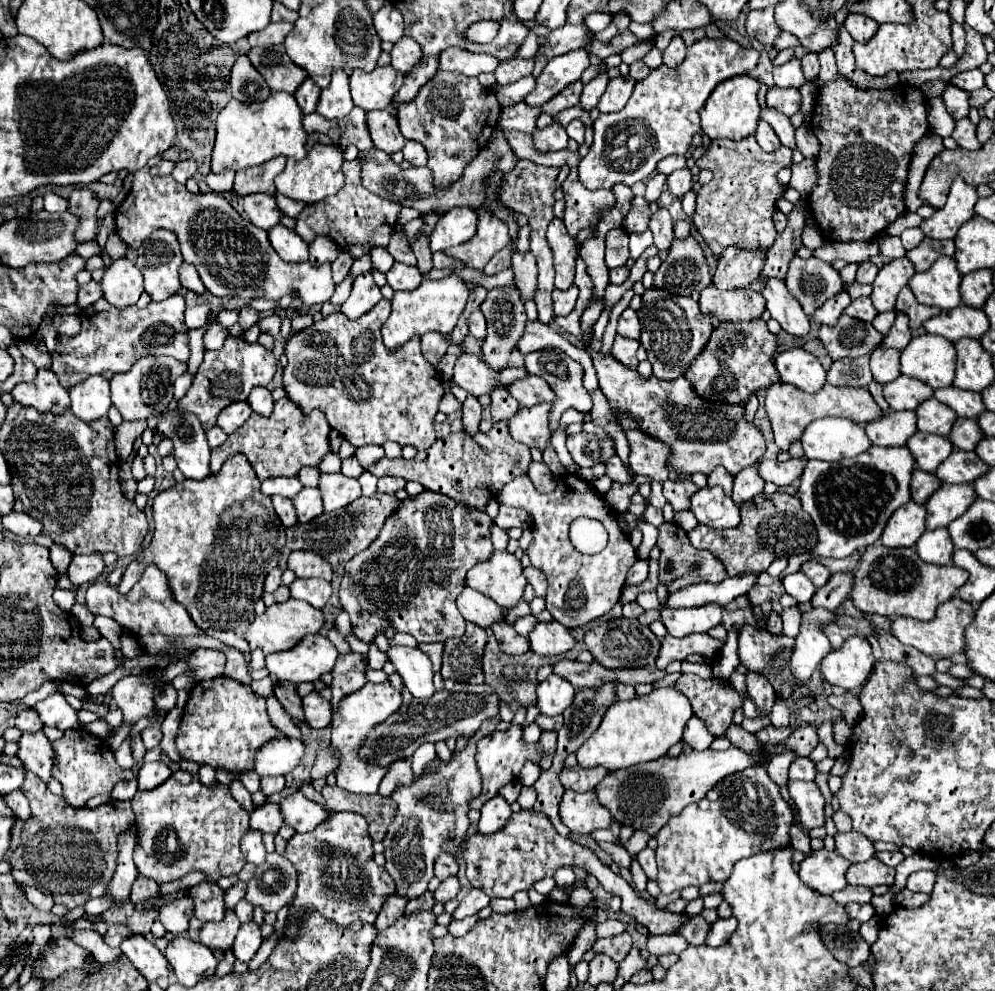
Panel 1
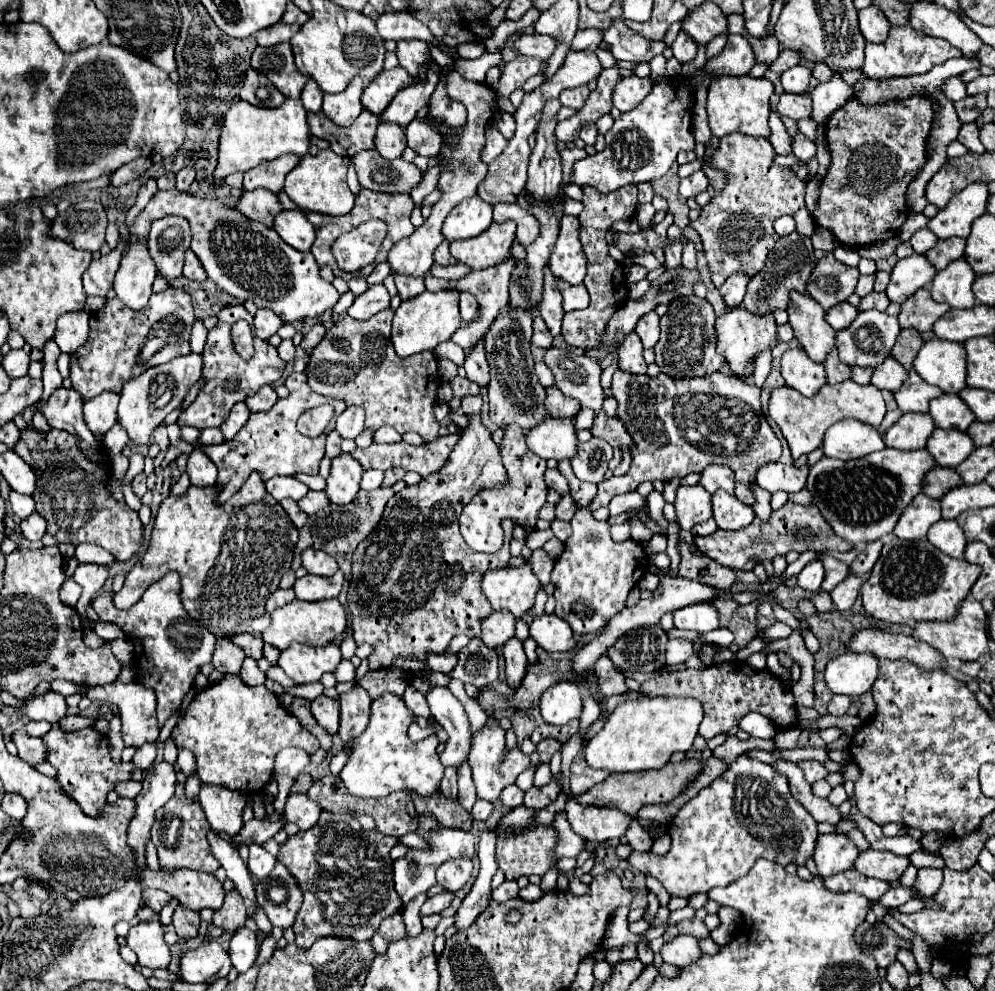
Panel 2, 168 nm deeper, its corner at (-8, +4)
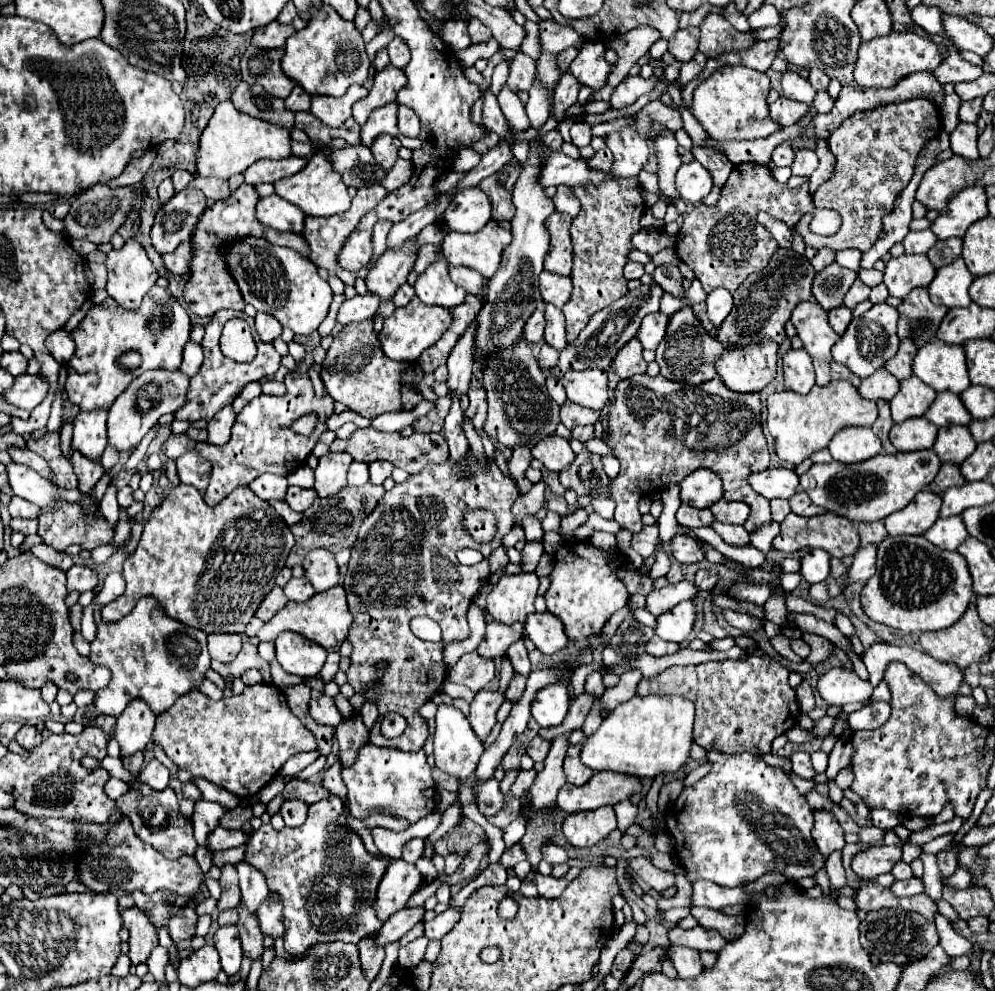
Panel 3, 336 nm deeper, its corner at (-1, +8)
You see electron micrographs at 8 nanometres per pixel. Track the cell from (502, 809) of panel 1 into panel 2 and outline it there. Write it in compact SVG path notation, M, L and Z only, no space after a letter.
M512 784L512 786L508 786L508 788L504 788L502 790L502 794L500 794L500 800L502 800L502 804L506 806L506 808L516 808L516 806L520 806L522 804L522 798L524 798L524 792L516 786L516 784Z

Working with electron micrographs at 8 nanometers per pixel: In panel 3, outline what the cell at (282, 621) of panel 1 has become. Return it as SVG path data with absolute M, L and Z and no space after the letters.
M335 586L327 592L319 592L313 598L309 598L307 602L289 602L283 612L277 612L277 616L273 616L273 620L269 620L259 632L257 638L261 642L273 642L283 630L291 630L297 634L303 634L305 638L317 642L319 646L323 646L325 650L331 650L335 646L339 646L341 642L345 642L347 634L349 634L349 626L353 624L353 614L347 608L347 594L343 590L343 586Z

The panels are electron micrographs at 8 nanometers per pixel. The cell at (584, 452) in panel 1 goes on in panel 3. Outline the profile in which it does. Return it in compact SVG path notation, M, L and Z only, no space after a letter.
M587 450L577 454L573 464L559 474L559 482L565 490L575 490L577 496L601 496L601 506L593 506L593 510L601 518L613 520L615 502L609 494L611 478L605 474L599 454Z

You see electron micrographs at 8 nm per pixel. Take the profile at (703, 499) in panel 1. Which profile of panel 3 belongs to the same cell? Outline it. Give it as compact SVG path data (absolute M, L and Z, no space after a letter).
M719 500L711 508L713 516L723 524L745 524L749 518L749 506L745 502L725 502Z

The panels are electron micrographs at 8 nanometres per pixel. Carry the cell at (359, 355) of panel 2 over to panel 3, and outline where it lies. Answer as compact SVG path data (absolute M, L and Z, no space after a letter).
M363 320L345 326L339 336L335 336L323 362L321 380L333 400L343 402L349 410L365 418L375 418L385 412L401 412L401 372L407 366L409 364L395 362L381 352L379 338L373 332L373 320Z

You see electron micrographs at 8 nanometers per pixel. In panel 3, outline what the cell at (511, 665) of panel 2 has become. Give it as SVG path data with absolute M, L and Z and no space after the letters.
M515 674L515 676L511 678L511 684L509 684L507 692L505 692L505 700L513 702L513 704L517 704L517 702L521 700L523 692L525 692L525 682L527 682L527 676Z

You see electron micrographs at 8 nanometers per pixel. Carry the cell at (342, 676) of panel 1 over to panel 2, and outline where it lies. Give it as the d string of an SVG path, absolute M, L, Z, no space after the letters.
M356 684L350 692L340 694L340 738L342 742L352 740L352 736L358 736L368 726L370 716L370 702L372 698L368 692Z

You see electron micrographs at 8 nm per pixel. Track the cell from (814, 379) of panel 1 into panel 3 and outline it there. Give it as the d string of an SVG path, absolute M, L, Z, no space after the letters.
M791 348L787 354L783 354L783 372L785 372L787 390L793 390L797 394L807 394L815 386L813 362L803 348L801 350Z

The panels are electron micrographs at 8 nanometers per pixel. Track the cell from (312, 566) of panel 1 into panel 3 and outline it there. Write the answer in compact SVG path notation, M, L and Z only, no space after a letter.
M311 550L305 556L303 568L315 592L325 592L339 584L339 566L335 562L333 552L329 550Z

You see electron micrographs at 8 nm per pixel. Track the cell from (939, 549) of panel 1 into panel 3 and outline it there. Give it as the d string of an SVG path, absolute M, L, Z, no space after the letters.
M951 516L951 518L939 518L923 536L941 550L955 550L961 542L965 542L969 534L965 530L963 518Z

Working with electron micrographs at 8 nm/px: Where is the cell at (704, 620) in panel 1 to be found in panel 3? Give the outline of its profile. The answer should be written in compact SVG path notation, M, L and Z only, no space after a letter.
M679 602L675 608L663 612L661 616L657 616L657 626L655 626L655 634L667 642L683 642L691 630L693 630L693 622L695 622L695 606L693 602Z

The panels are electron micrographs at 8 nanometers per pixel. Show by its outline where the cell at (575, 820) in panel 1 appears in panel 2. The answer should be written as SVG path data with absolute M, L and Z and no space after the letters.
M568 798L566 816L574 832L590 842L606 842L624 836L632 816L608 806L584 806L576 798Z

